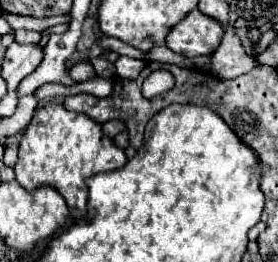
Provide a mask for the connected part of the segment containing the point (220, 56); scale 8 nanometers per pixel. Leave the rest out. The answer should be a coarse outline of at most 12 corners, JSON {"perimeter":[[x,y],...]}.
{"perimeter":[[233,24],[225,26],[221,46],[211,56],[213,74],[223,80],[253,70]]}

